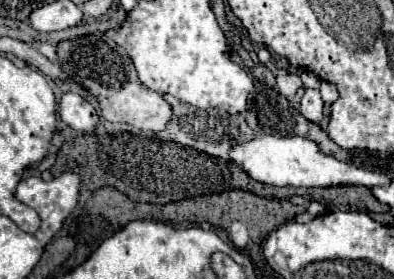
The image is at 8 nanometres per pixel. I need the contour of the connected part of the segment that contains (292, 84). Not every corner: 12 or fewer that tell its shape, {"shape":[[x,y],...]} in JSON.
{"shape":[[283,73],[277,77],[277,89],[289,101],[303,87],[299,75]]}

